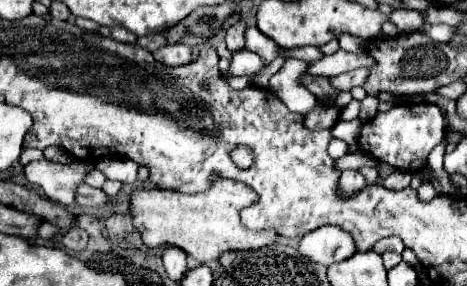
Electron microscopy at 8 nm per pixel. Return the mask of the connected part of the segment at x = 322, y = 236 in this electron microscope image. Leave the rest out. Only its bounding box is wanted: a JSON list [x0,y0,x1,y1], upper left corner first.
[298,225,356,267]

